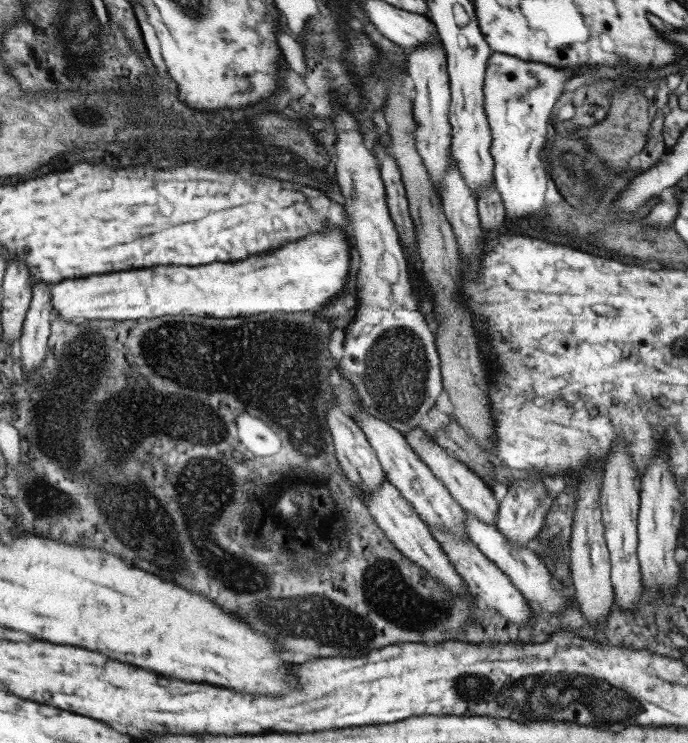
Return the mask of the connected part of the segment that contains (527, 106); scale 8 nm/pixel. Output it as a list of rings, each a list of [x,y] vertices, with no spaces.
[[[493,52],[488,59],[483,94],[484,108],[492,132],[490,152],[495,164],[494,183],[502,195],[505,217],[512,222],[534,215],[539,218],[546,208],[544,194],[546,194],[548,176],[546,176],[546,168],[540,153],[544,149],[546,140],[554,134],[552,119],[550,119],[552,108],[564,92],[566,82],[570,82],[579,74],[582,74],[580,67],[558,68],[544,63],[520,60],[501,52]]]

